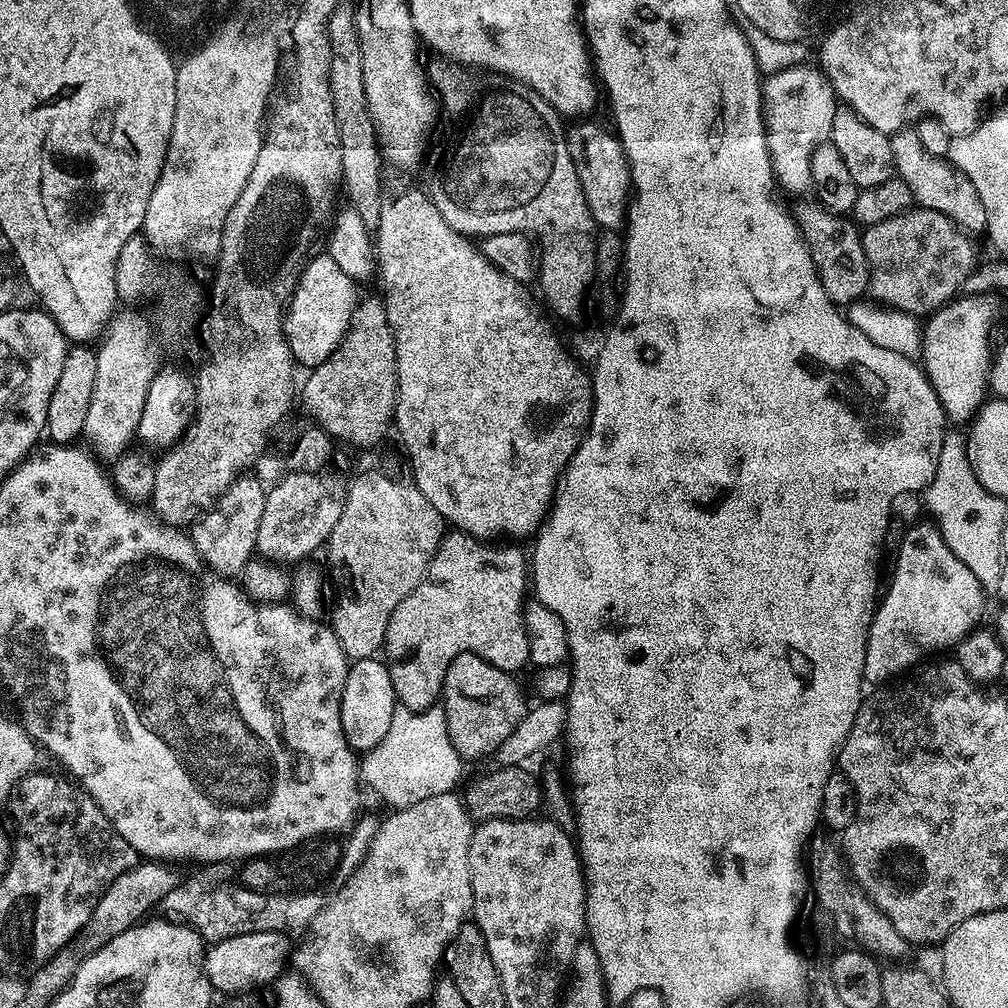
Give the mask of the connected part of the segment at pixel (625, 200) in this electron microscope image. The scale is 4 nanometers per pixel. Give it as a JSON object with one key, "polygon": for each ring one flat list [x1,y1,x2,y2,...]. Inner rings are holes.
{"polygon":[[588,118,581,119,573,128,567,129,568,149,574,162,574,169,585,194,586,206,601,229,620,228,626,224,628,205,632,191,632,171,620,145,619,136,608,132,600,124,591,124]]}

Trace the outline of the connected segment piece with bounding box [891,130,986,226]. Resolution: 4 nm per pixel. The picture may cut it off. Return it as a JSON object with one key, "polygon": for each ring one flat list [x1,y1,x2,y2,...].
{"polygon":[[900,130,891,137,891,141,896,176,909,186,913,201,919,207,946,214,961,226,986,225,986,210,982,206,982,198,978,198,978,190,974,190,974,182,970,182,962,170,955,168,951,160,930,154,930,150,918,142,918,134,914,130]]}

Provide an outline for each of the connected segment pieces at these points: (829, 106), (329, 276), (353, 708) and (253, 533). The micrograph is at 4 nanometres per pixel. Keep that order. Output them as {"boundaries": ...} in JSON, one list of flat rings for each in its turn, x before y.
{"boundaries":[[[799,64,767,77,762,84,763,126,772,175,775,183,788,192,812,188,812,154,831,133,834,110,838,106,832,83,823,71,812,67]],[[316,254,305,263,304,272,296,283,296,289,292,292,292,299,288,301,284,314,286,342,297,365,304,367,305,364,305,369,311,370,326,362,330,354,334,354,348,332,352,311,356,309,356,288,357,281,351,280,343,272,342,266,334,262,332,256]],[[368,656,364,660,354,660,348,665,346,682,342,686,342,728,348,743,357,750,375,748,386,738,386,730,390,730,390,722,394,722,394,714,398,701,394,694,394,682,390,682,390,670,383,659]],[[245,474,235,480,195,524,191,525,192,544,200,559,216,573,225,578,239,577,242,566,253,559,256,552,258,526,262,522,262,510,266,495,265,485,260,485,252,474]]]}

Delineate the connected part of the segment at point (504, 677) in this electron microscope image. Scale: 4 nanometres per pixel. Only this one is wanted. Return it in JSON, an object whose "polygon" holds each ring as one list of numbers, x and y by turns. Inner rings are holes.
{"polygon":[[473,652,458,654,458,658,450,662,444,679,442,707,450,742,465,761,499,753,502,742,506,742,506,738,514,734,514,726,522,722,526,703,516,679,513,673,504,672]]}

